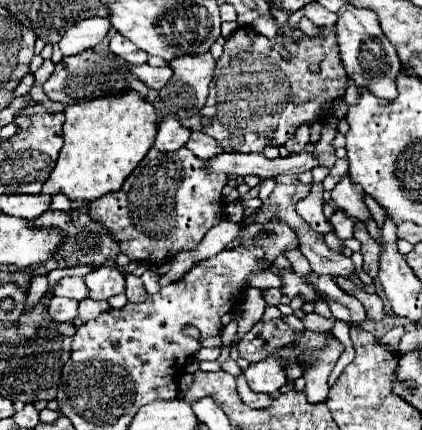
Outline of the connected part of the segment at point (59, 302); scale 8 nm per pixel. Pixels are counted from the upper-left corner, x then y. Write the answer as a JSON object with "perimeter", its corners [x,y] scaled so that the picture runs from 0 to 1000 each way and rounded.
{"perimeter":[[[123,693],[114,712],[114,730],[128,749],[171,749],[185,730],[185,702],[166,693]]]}

